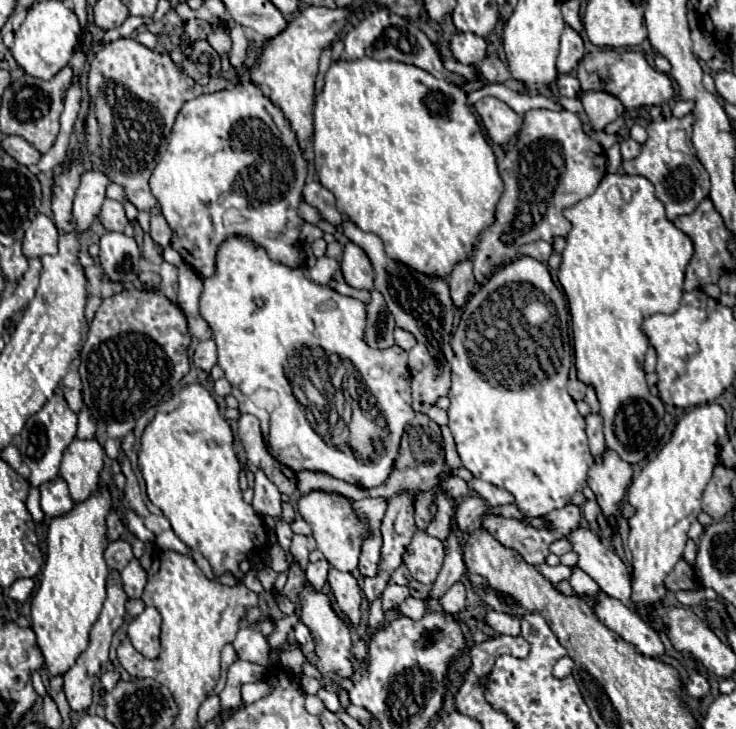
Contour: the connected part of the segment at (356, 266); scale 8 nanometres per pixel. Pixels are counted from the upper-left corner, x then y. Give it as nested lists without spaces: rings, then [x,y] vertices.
[[[352,242],[344,246],[342,274],[348,286],[362,288],[362,290],[374,290],[374,268],[368,256],[364,254],[364,250]]]

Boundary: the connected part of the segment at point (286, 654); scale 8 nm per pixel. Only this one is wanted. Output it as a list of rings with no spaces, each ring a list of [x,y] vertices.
[[[298,648],[294,650],[283,651],[280,655],[281,664],[284,664],[284,668],[290,670],[296,676],[302,674],[302,665],[306,660],[303,652],[300,652]]]

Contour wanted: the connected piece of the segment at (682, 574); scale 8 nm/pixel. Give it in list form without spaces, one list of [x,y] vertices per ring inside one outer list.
[[[680,560],[676,564],[676,568],[670,572],[670,576],[666,578],[666,588],[670,592],[676,592],[676,590],[694,590],[700,586],[700,580],[694,572],[692,566],[688,566],[684,560]]]

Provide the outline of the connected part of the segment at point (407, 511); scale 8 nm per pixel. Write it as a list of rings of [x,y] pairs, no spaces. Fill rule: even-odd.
[[[404,492],[388,502],[388,510],[382,520],[384,544],[380,548],[380,572],[372,578],[366,578],[366,598],[370,602],[384,592],[388,576],[392,576],[392,572],[402,564],[402,552],[414,534],[416,524],[412,512],[412,494]]]

